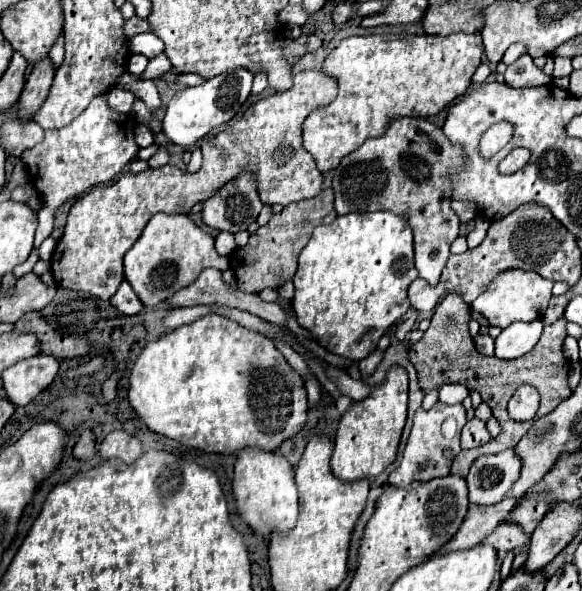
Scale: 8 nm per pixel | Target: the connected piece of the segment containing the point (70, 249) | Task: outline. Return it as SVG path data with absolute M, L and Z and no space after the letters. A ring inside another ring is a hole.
M301 71L295 75L295 85L289 91L283 93L273 93L267 99L257 101L247 109L247 113L237 119L233 125L229 125L225 131L219 135L207 137L201 141L201 151L203 151L203 167L197 173L181 173L181 169L173 165L163 165L157 169L145 169L141 173L123 173L115 183L111 185L97 185L83 197L75 201L67 215L67 225L61 241L57 243L53 257L51 257L51 271L55 277L55 283L61 287L69 287L73 291L83 291L91 293L93 297L99 299L111 299L121 281L123 281L123 257L131 249L131 245L139 239L143 227L147 225L149 217L163 211L163 213L189 213L195 203L207 201L221 189L221 185L229 183L233 177L239 177L243 171L249 171L255 177L259 197L265 205L289 205L293 201L301 201L307 197L315 197L321 191L323 175L319 173L311 153L307 153L301 145L301 125L319 107L325 107L331 103L337 95L337 83L327 77L323 71Z

